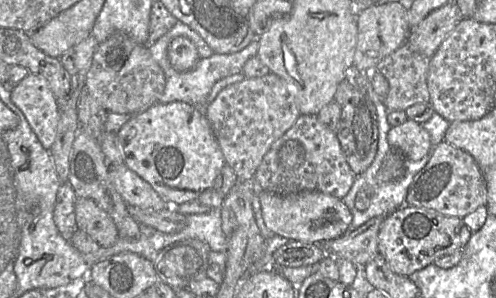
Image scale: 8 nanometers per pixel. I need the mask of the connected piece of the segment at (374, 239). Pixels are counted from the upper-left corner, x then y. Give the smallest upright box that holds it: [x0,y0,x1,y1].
[319,217,385,266]

